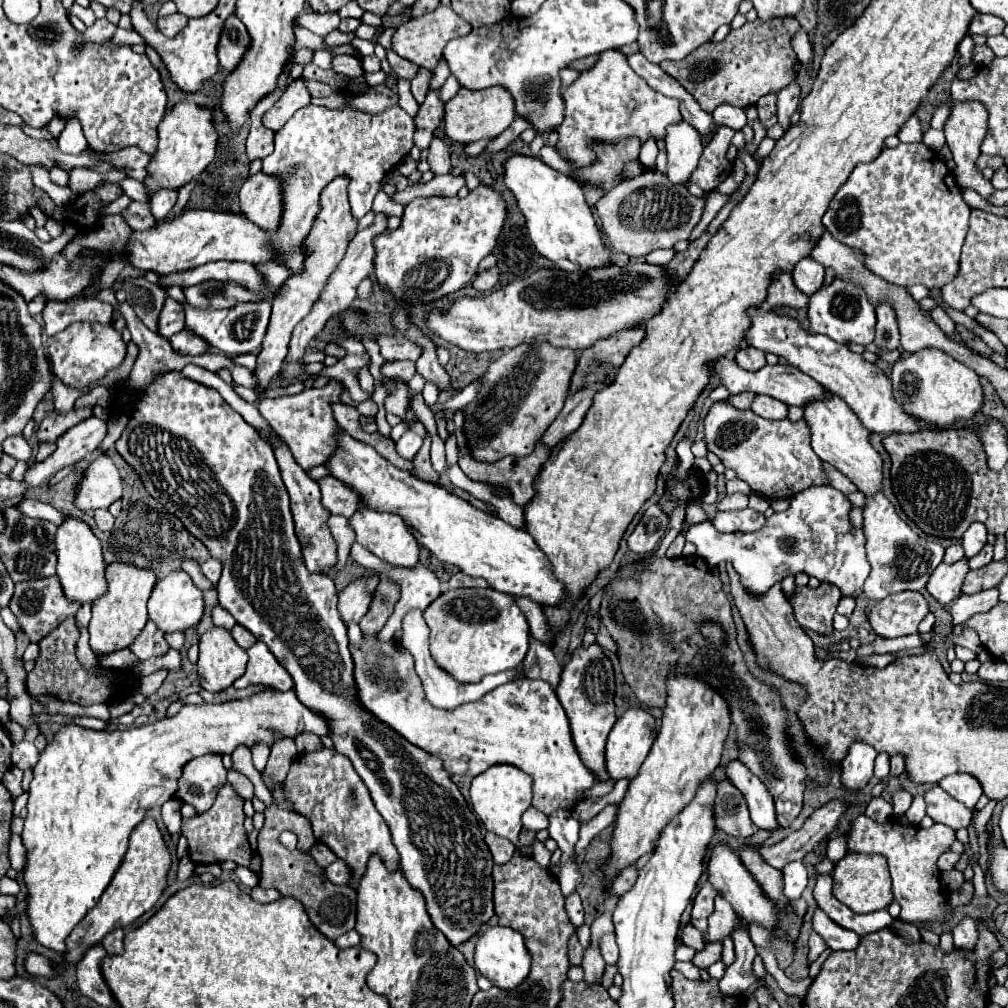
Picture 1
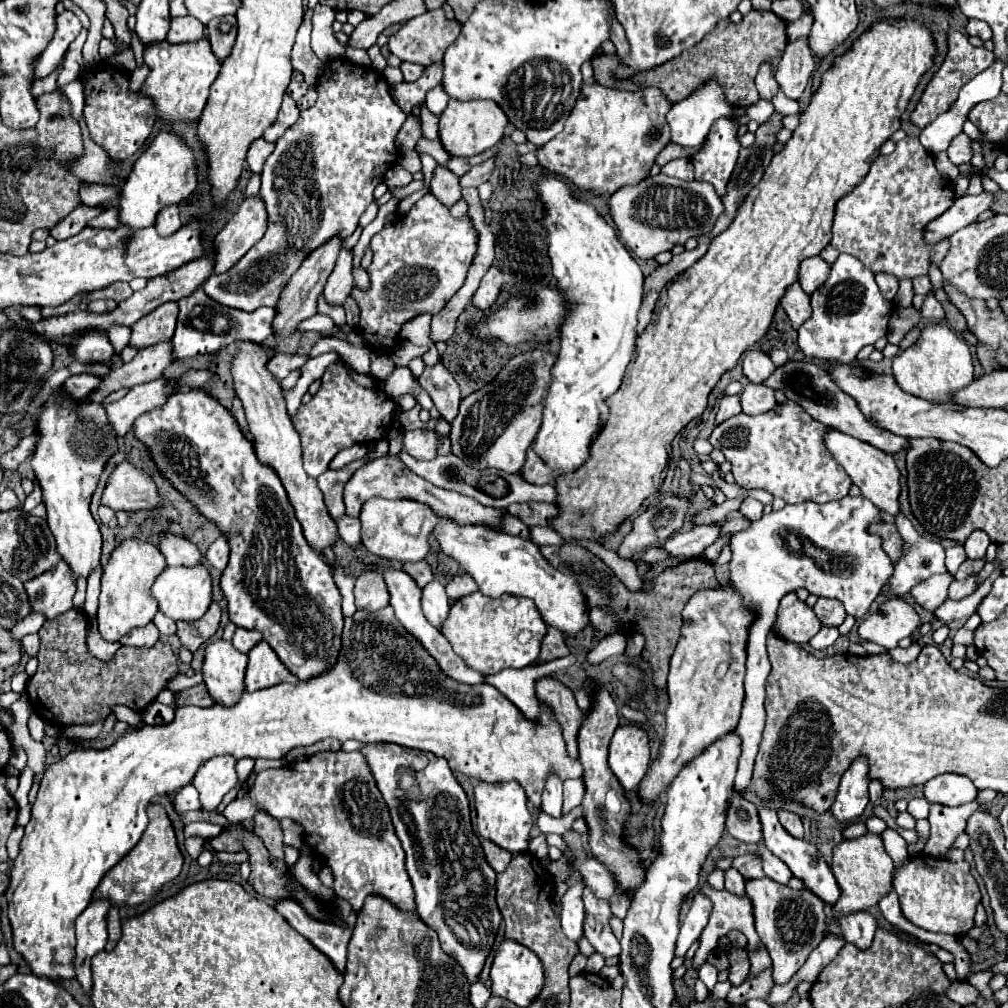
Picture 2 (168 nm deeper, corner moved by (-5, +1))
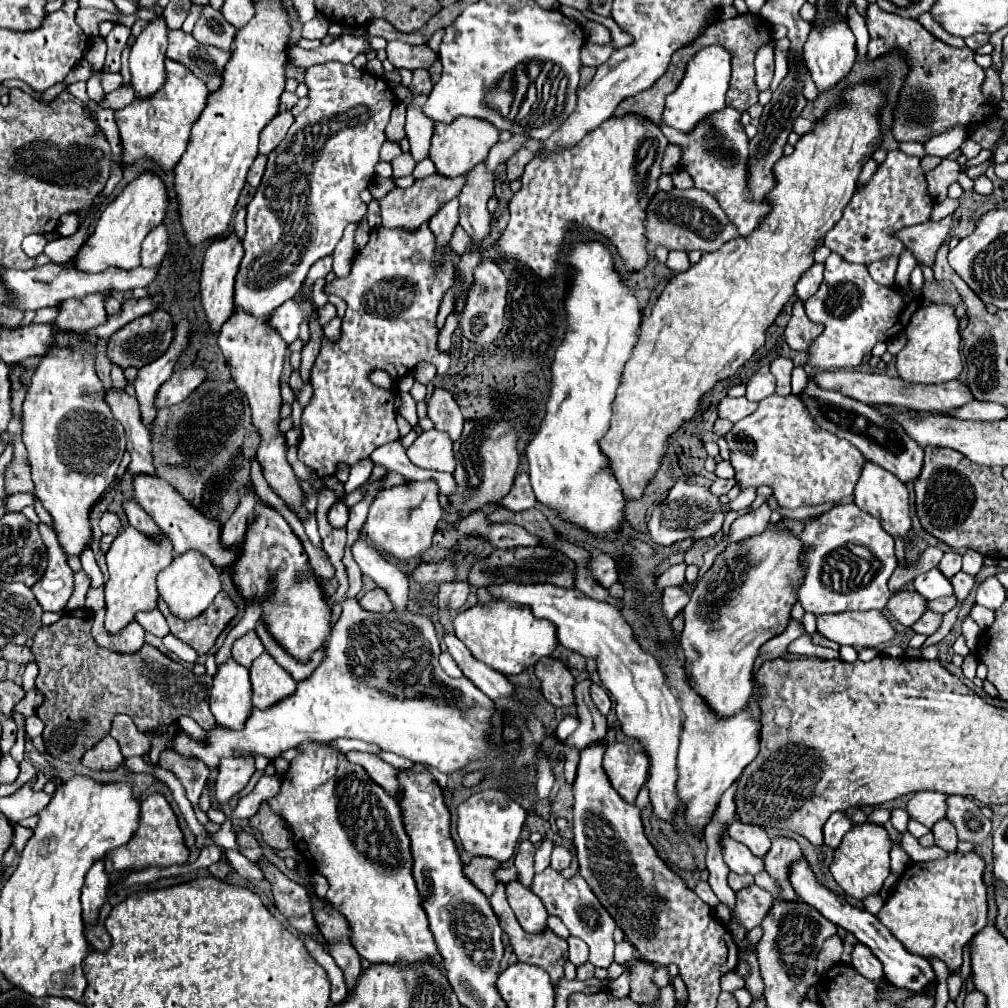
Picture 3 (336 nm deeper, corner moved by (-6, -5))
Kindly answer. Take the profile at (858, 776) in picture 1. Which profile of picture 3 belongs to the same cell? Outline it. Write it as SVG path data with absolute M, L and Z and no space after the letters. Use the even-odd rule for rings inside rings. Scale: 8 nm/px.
M836 812L824 824L824 844L830 848L838 848L842 836L852 828L852 822L846 818L844 812Z

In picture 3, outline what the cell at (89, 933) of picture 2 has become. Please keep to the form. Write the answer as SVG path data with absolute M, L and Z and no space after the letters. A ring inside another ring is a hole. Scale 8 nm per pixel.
M96 860L98 864L92 864L88 870L84 890L82 890L82 908L84 908L84 920L92 926L98 918L98 908L106 902L108 894L108 874L104 872L104 860Z

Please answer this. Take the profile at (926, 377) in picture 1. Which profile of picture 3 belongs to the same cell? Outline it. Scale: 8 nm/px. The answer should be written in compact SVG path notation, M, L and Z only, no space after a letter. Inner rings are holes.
M952 304L920 306L912 314L904 334L906 346L896 354L896 368L902 380L916 384L942 384L958 378L958 374L962 372L962 358L960 358L958 318L956 308Z

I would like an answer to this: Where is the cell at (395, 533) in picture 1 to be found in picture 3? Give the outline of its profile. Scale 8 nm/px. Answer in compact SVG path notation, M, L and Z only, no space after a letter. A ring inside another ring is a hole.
M408 480L402 486L392 486L378 492L376 500L370 506L364 532L378 550L386 550L388 554L400 560L408 560L408 558L420 556L430 548L432 536L436 532L436 524L440 518L442 518L442 508L438 502L436 482Z

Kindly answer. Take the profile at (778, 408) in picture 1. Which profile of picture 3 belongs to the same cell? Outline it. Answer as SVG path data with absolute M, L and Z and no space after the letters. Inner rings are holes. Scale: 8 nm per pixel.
M746 396L742 398L724 398L718 404L718 418L726 418L730 422L738 422L746 416L750 416L756 410L756 402L746 400Z

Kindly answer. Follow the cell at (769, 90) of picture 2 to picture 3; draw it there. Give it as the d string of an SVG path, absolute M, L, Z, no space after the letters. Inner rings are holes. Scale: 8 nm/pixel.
M774 40L760 46L760 50L756 52L756 84L758 84L758 90L770 88L772 74L774 74L774 54L772 54L772 50L774 50Z

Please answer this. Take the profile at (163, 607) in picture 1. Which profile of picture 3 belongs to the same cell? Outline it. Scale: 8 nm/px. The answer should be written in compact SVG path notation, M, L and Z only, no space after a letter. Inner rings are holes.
M186 552L182 556L176 556L170 566L166 566L158 574L158 592L166 600L170 612L178 618L190 620L196 618L200 612L204 612L216 594L220 592L220 576L214 564L200 552Z

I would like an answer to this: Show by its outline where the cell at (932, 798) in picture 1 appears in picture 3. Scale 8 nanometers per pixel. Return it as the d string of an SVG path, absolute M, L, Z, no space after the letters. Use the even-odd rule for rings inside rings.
M946 818L934 824L932 834L936 838L936 846L940 846L942 850L948 850L948 852L954 852L956 850L956 842L958 842L956 828Z

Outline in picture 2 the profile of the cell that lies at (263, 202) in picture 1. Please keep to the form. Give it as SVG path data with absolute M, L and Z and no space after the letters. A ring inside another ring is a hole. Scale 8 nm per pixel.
M257 196L245 198L235 216L215 236L215 274L229 270L267 232L267 208Z

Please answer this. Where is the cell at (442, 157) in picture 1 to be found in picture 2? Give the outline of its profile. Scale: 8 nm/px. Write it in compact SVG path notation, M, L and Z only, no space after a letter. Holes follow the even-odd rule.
M437 164L433 178L431 178L431 194L435 194L437 200L449 208L451 204L455 204L461 198L459 178L455 178L455 174L447 170L445 166Z

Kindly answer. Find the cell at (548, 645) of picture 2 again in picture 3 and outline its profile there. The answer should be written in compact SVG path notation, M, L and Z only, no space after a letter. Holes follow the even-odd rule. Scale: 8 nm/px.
M544 658L536 664L536 676L542 682L544 698L554 706L574 704L574 678L570 670L554 658Z

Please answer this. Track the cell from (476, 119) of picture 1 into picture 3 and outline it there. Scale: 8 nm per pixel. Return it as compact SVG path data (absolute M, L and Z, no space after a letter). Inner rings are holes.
M456 118L452 124L438 124L434 126L434 136L432 136L432 148L430 148L430 160L436 166L436 172L440 176L460 176L470 172L476 164L484 162L490 148L498 142L498 128L484 120L476 118Z

